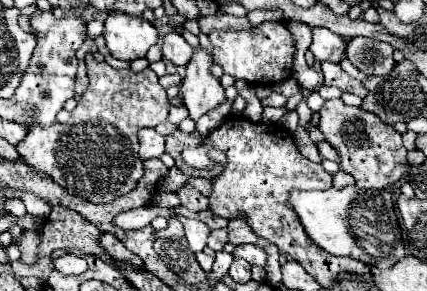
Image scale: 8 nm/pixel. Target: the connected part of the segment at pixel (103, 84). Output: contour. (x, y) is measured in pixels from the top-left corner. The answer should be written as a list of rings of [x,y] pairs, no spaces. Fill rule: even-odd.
[[[88,53],[84,57],[88,71],[88,89],[80,97],[76,109],[72,111],[72,119],[64,125],[56,123],[48,129],[32,129],[24,141],[18,143],[20,157],[40,173],[46,173],[52,181],[64,187],[68,193],[78,195],[90,203],[108,203],[120,195],[130,193],[140,177],[144,175],[144,165],[138,157],[138,129],[156,127],[168,119],[168,95],[166,89],[158,83],[156,73],[148,67],[140,73],[132,73],[130,69],[112,69],[108,63],[96,63]]]

